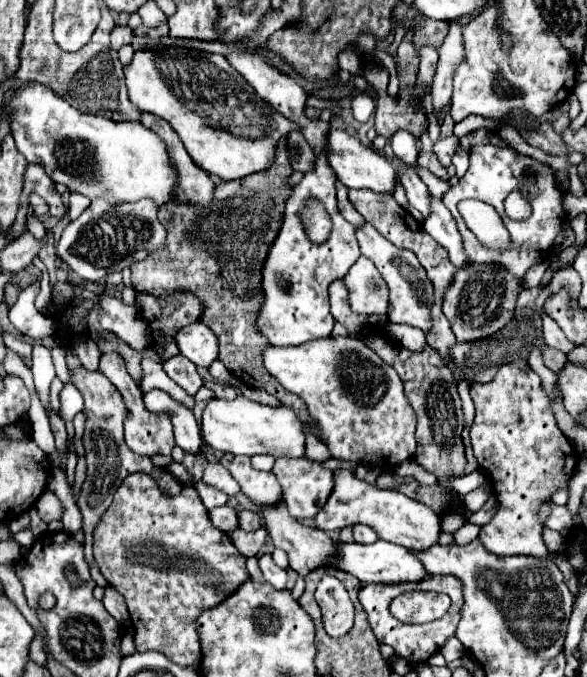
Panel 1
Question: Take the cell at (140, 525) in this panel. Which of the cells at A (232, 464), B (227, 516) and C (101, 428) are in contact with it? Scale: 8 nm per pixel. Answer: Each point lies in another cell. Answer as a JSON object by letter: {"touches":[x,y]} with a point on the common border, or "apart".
{"A":"apart","B":{"touches":[215,526]},"C":{"touches":[111,503]}}

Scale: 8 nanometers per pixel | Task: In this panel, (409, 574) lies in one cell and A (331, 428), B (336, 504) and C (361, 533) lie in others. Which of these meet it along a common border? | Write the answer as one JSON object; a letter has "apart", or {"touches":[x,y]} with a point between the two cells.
{"A":"apart","B":{"touches":[396,543]},"C":{"touches":[366,543]}}

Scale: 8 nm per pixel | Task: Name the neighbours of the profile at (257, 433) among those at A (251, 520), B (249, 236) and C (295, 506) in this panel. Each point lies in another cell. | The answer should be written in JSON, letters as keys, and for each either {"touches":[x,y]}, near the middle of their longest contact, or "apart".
{"A":"apart","B":{"touches":[295,412]},"C":{"touches":[290,457]}}

